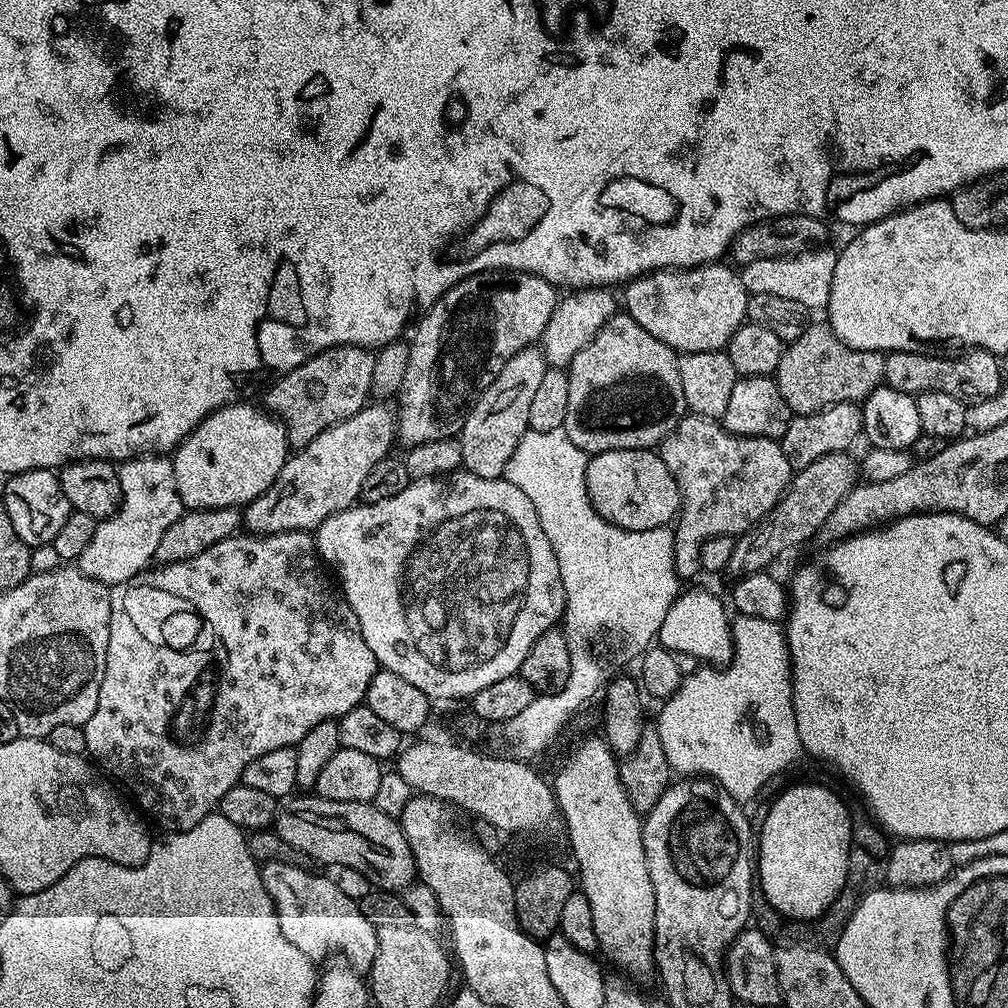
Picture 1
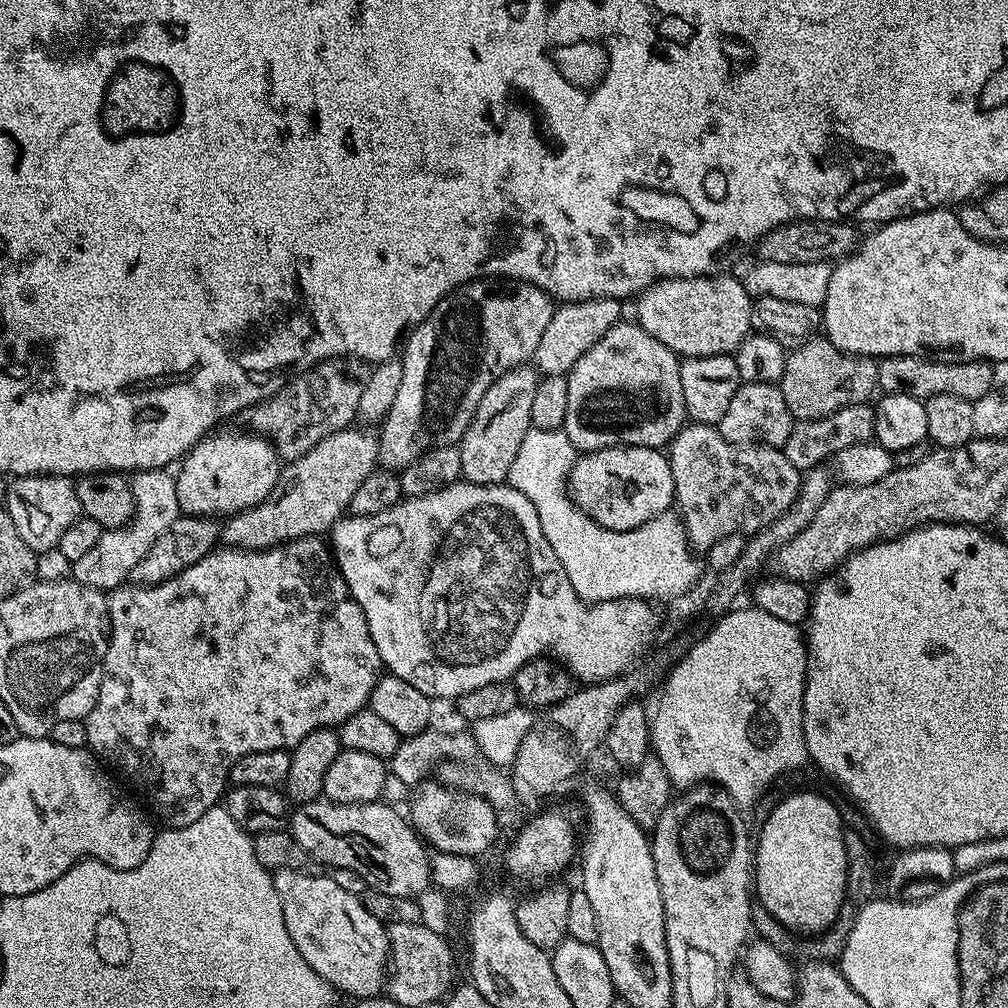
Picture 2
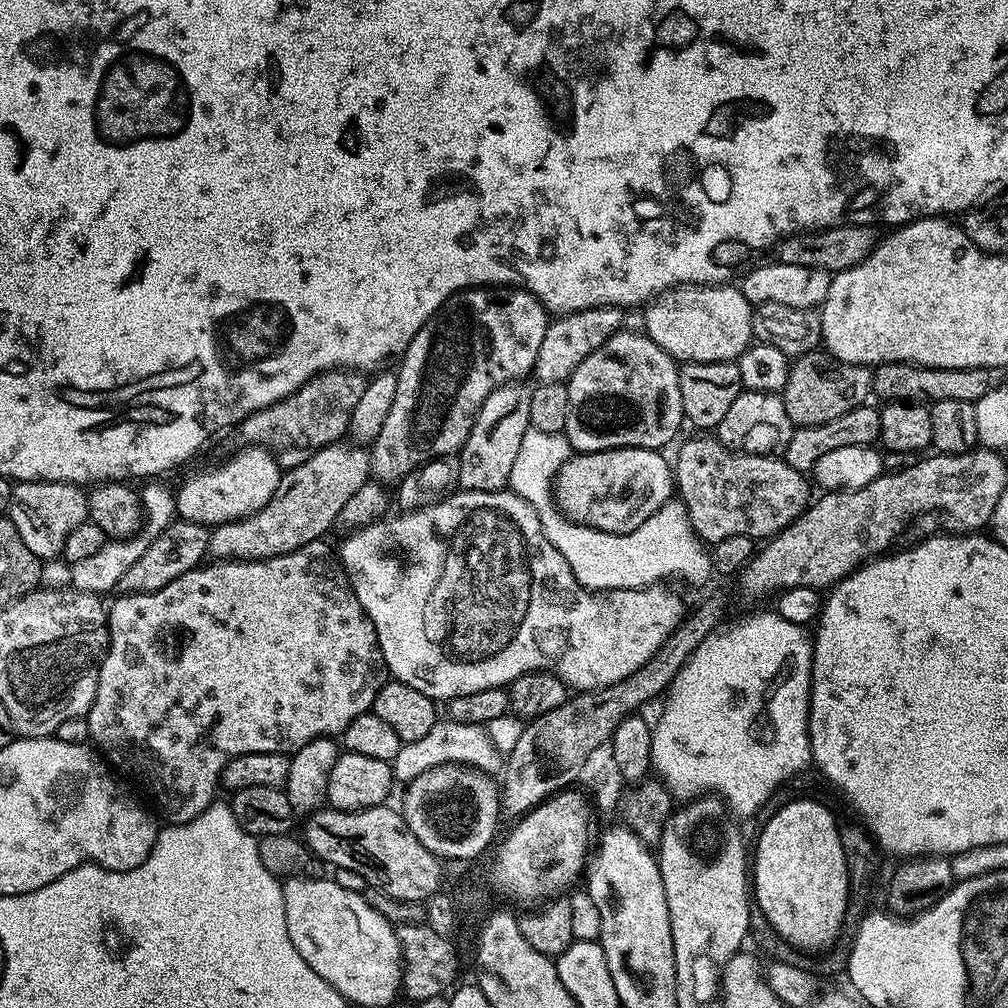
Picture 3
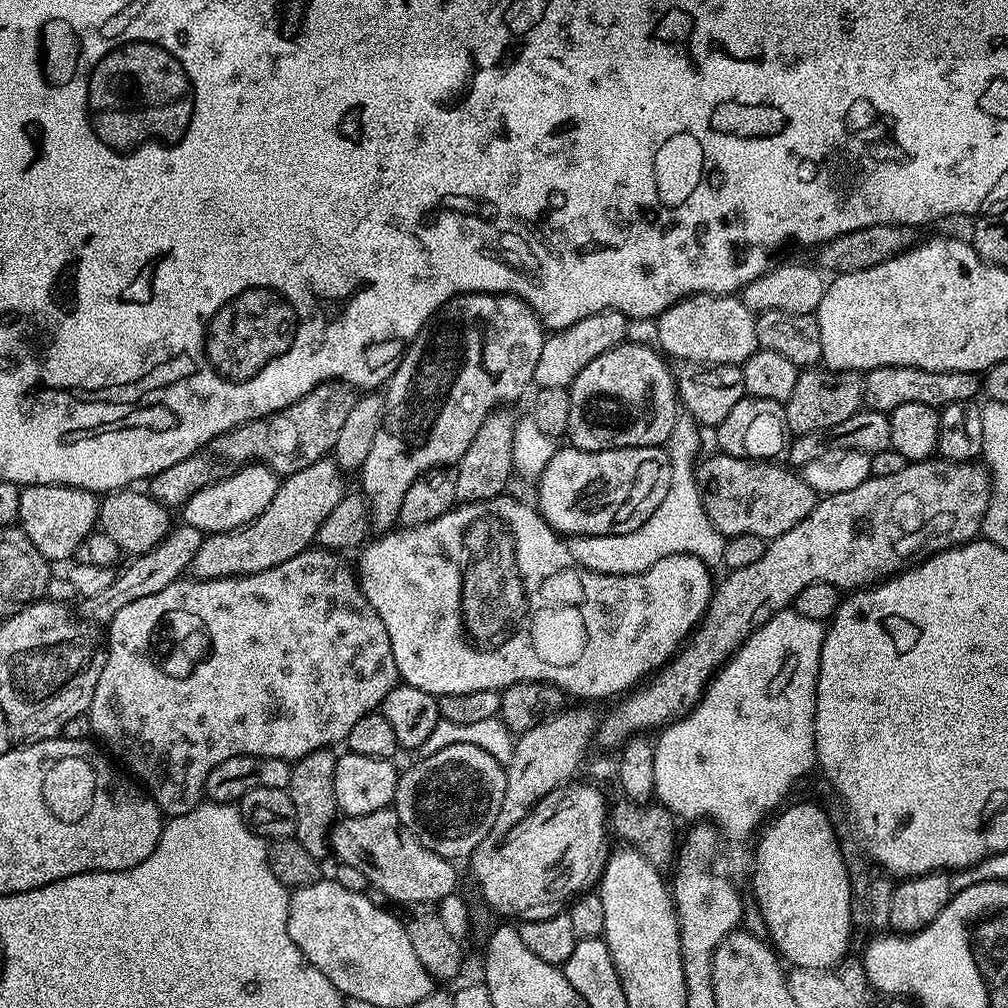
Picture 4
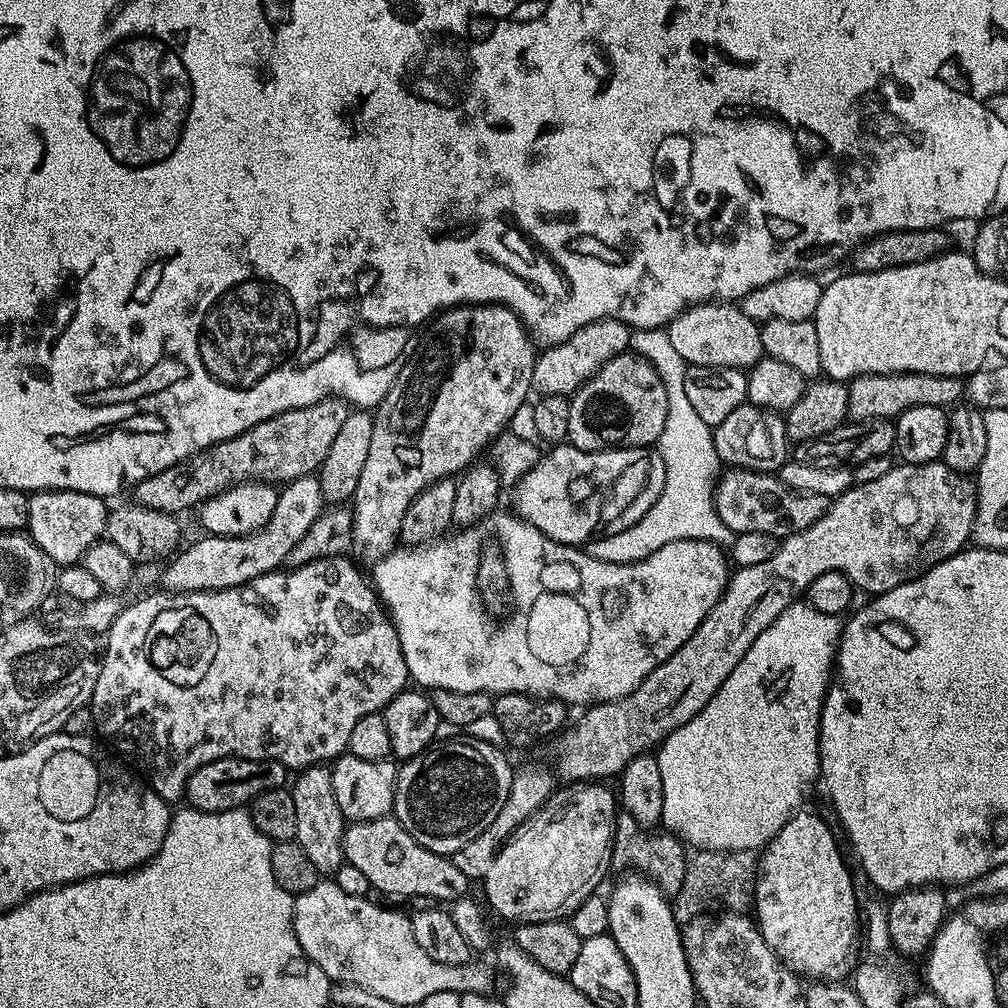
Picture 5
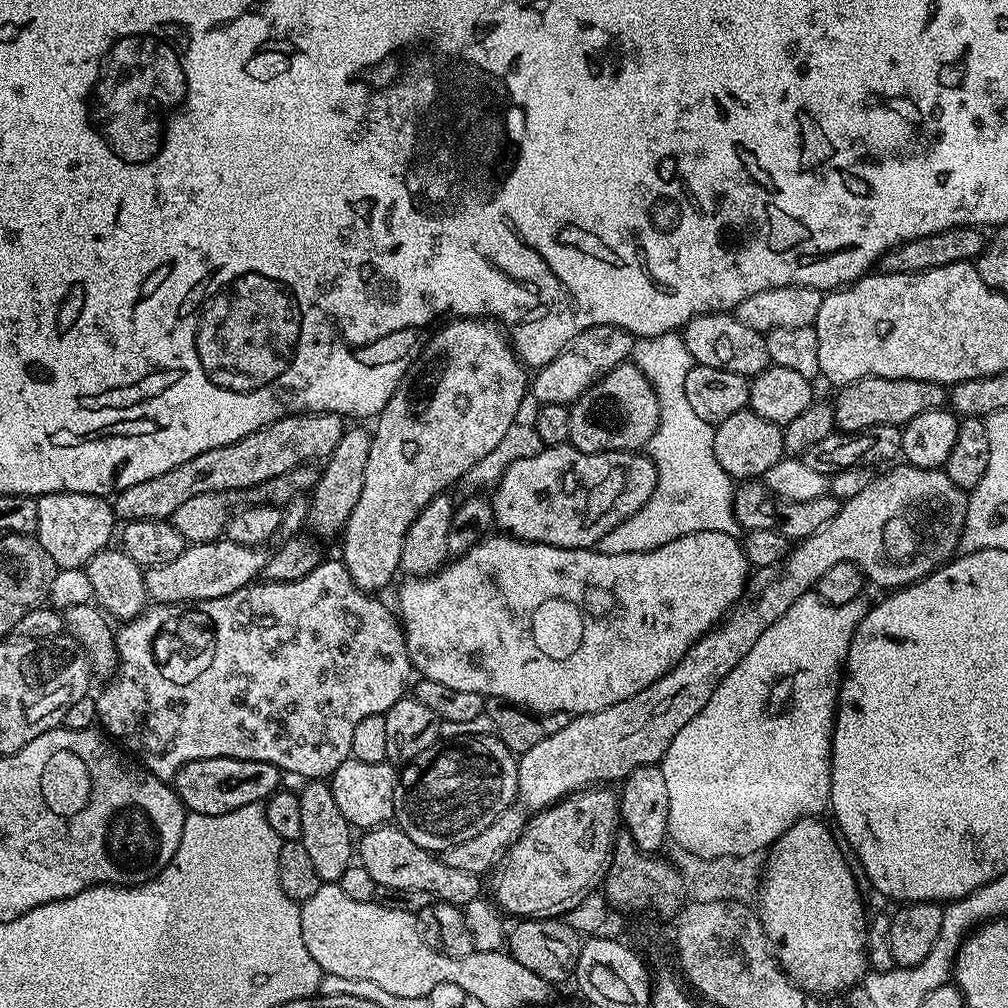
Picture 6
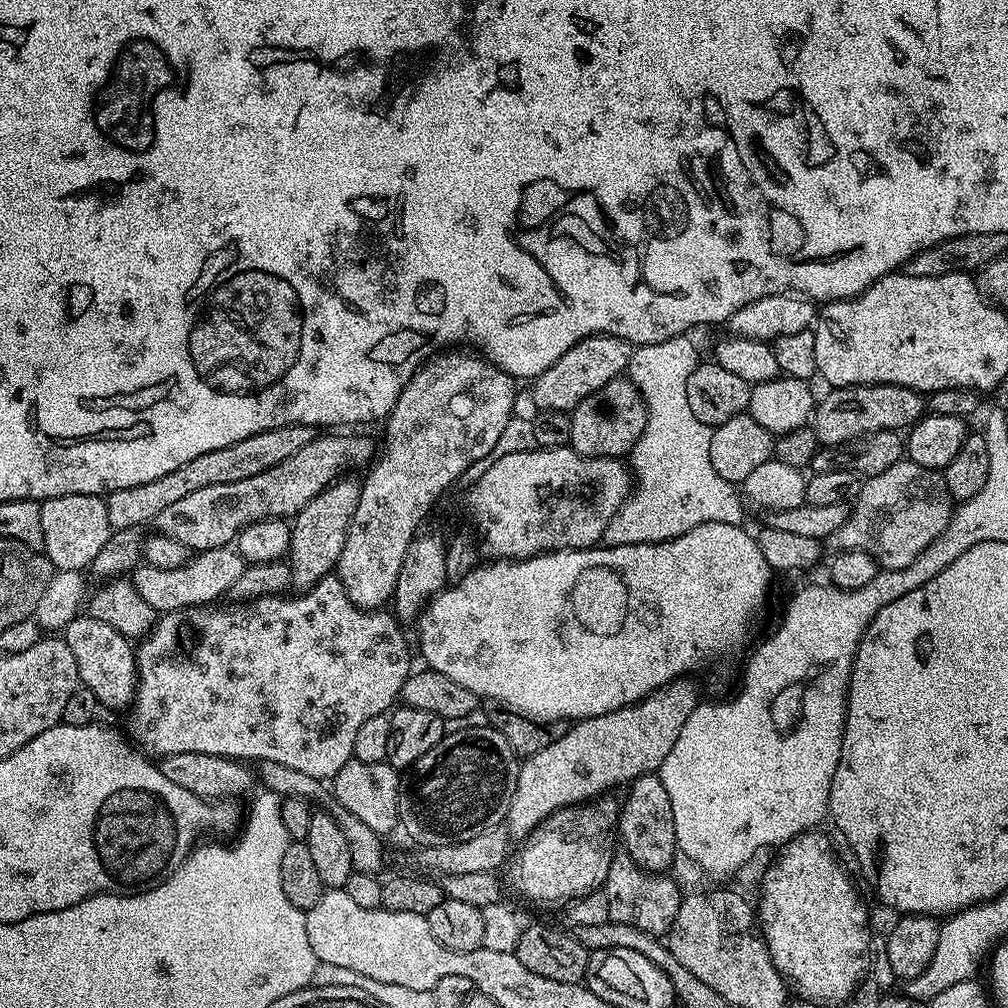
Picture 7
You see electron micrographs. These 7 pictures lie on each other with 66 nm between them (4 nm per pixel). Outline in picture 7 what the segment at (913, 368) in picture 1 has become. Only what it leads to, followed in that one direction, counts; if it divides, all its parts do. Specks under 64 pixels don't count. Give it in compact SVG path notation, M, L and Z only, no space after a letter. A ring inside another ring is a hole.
M856 384L852 388L832 388L817 403L810 427L824 446L859 441L873 432L907 430L925 415L926 400L921 393L893 384Z

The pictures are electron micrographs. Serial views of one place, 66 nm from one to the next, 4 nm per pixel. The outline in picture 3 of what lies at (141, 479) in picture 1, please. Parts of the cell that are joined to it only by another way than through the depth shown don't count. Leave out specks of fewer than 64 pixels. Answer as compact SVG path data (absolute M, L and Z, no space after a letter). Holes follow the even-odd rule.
M148 482L145 483L148 485L142 488L142 503L146 517L140 532L127 538L109 539L108 543L102 546L102 550L81 560L71 561L73 588L80 592L105 594L104 592L109 591L111 593L118 586L122 574L126 574L126 570L130 570L130 566L134 566L134 562L142 558L146 546L150 546L150 542L154 542L154 538L158 538L158 534L162 534L162 530L166 530L166 526L177 519L176 497L173 489L171 487L168 489L166 485L160 483L164 482Z

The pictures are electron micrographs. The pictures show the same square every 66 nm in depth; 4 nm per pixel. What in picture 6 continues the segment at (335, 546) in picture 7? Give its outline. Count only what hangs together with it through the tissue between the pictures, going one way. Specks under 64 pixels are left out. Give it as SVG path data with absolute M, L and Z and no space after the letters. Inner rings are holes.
M345 427L338 446L323 461L316 478L316 487L311 491L308 519L309 529L320 538L343 533L348 525L354 506L358 506L358 497L362 494L362 482L366 479L366 457L370 455L371 431L366 427Z

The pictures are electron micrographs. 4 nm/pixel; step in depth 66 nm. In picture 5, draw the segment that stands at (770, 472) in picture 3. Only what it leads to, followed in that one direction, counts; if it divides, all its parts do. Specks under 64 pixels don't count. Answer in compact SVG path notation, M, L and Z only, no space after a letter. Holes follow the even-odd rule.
M728 468L721 471L716 481L716 509L718 518L730 526L732 533L758 530L758 534L770 534L783 538L814 526L822 514L826 514L829 497L822 494L794 492L784 485L779 475L770 472L755 472L745 468Z

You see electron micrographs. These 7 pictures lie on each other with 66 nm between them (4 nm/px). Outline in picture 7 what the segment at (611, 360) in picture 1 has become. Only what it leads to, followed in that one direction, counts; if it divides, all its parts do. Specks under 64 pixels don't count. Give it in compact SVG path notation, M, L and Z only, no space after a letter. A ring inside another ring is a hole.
M617 378L606 382L602 390L594 390L590 398L586 398L577 408L572 409L572 425L570 426L570 446L578 454L583 456L611 456L613 458L624 458L631 453L632 447L642 438L642 430L646 430L646 402L642 394L634 387L631 380Z

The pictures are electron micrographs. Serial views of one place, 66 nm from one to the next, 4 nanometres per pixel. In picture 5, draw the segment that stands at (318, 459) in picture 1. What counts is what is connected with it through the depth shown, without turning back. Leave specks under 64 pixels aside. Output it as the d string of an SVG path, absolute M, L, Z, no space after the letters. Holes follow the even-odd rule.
M315 475L291 480L279 489L279 494L278 506L274 506L274 514L262 530L245 536L204 534L189 548L183 547L163 567L163 587L169 592L213 592L237 588L262 574L277 571L326 507L322 486Z

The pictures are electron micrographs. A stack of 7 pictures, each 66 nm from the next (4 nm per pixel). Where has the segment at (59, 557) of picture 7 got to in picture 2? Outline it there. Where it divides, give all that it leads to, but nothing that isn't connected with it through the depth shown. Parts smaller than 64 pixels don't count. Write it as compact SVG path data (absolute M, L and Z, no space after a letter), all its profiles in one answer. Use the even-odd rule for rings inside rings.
M67 476L15 477L8 486L6 511L10 514L10 518L14 518L14 526L18 526L18 534L22 534L22 542L26 542L26 546L33 548L37 554L57 547L62 534L66 534L66 530L70 530L72 523L79 520L82 515L75 483Z

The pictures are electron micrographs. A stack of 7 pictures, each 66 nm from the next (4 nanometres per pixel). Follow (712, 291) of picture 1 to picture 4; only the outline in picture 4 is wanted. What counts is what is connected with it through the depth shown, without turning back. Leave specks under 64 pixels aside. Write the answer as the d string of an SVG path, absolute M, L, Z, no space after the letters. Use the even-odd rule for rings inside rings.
M699 292L696 296L686 296L655 317L655 322L659 349L669 357L677 356L680 362L742 366L758 347L756 316L736 294L712 296L709 292Z

